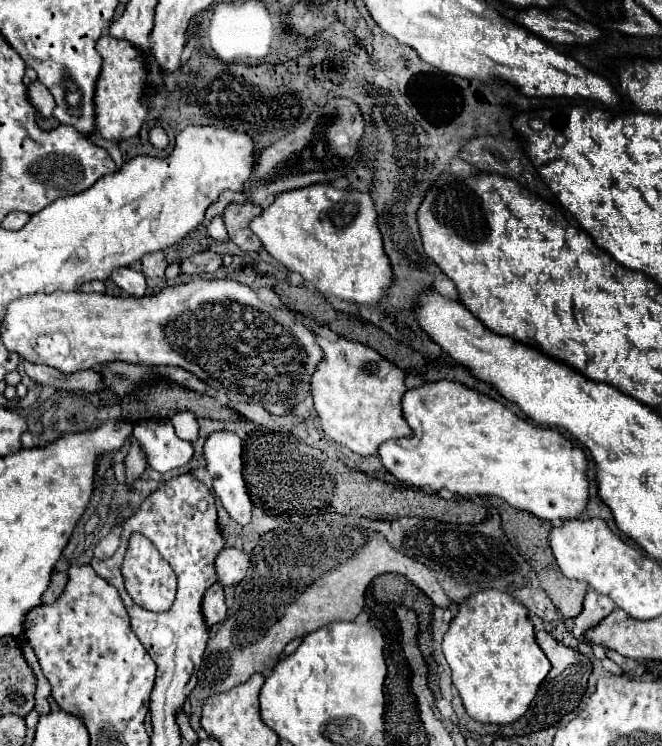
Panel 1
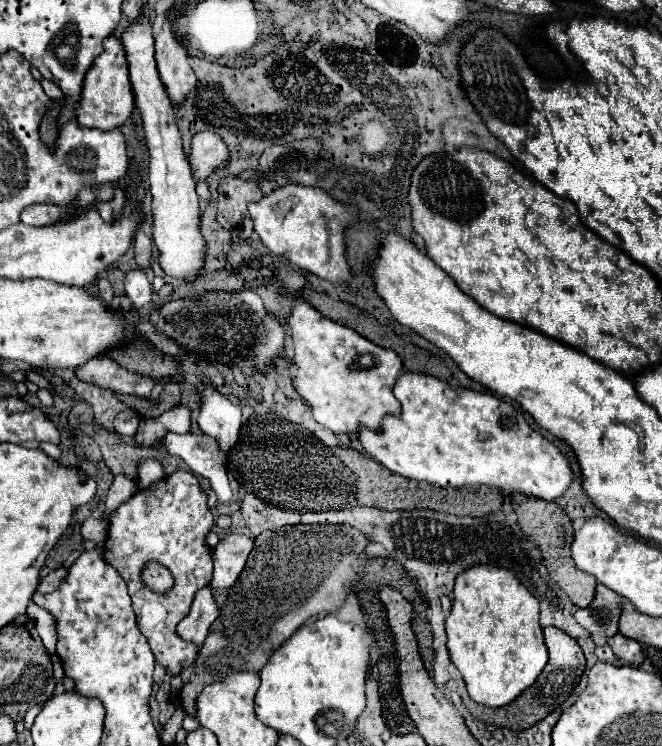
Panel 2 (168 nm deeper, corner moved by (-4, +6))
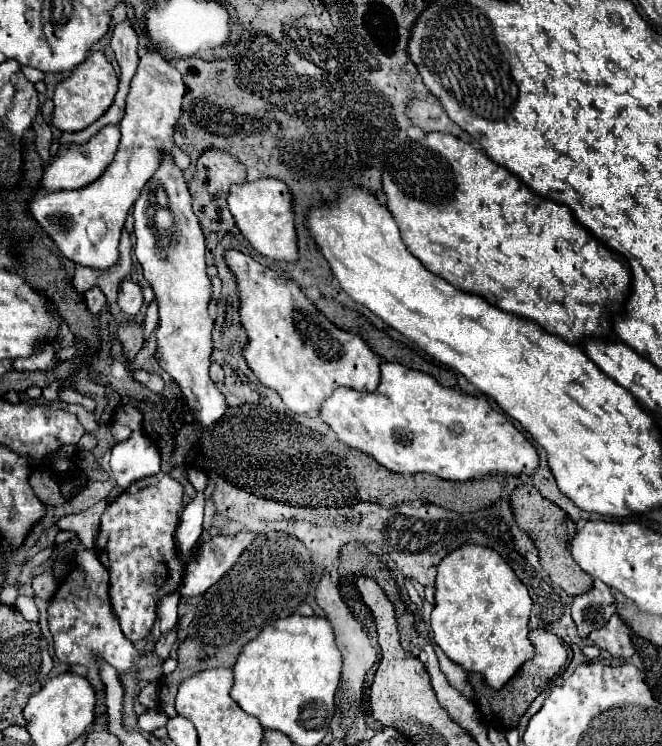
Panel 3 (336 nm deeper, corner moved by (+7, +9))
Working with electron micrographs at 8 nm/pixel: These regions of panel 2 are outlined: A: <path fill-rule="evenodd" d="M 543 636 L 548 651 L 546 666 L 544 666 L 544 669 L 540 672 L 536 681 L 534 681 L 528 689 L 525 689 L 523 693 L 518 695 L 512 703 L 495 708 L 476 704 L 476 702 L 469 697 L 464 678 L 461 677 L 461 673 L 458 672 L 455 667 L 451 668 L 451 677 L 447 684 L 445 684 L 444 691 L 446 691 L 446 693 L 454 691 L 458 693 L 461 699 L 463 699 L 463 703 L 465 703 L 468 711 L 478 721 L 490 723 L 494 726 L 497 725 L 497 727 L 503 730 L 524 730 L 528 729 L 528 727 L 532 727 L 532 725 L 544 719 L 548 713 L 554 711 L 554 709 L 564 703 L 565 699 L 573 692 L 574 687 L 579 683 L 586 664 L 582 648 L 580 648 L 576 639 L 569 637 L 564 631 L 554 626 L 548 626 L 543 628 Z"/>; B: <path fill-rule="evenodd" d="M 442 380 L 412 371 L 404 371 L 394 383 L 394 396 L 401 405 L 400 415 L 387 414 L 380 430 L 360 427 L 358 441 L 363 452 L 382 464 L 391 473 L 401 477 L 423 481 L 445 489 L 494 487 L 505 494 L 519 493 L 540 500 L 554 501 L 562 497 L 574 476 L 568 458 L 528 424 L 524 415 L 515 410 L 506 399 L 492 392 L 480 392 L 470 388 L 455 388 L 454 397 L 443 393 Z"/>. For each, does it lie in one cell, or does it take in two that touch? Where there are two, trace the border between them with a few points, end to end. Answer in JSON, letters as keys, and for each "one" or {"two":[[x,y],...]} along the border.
{"A":"one","B":"one"}

